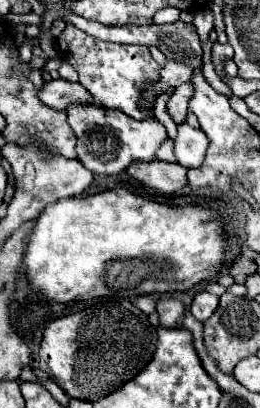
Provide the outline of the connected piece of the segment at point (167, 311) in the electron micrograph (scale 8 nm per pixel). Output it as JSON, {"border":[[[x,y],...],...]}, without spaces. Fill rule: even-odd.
{"border":[[[159,299],[157,301],[157,313],[163,327],[175,327],[179,317],[183,315],[183,303],[179,299]]]}

